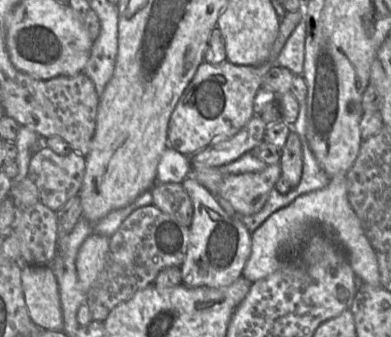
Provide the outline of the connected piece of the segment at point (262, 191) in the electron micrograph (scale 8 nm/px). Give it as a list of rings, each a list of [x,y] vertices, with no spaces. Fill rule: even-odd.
[[[279,163],[267,165],[261,172],[227,175],[219,185],[219,195],[238,213],[256,214],[265,205],[281,174]]]

